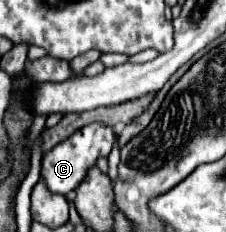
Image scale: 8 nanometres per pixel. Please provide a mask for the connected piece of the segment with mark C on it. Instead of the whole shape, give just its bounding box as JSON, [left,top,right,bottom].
[40,123,114,193]

